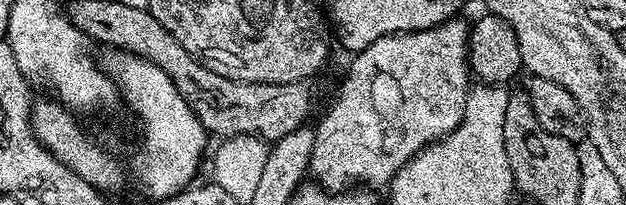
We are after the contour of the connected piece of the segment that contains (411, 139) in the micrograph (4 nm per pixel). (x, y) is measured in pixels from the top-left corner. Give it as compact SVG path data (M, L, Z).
M459 17L446 19L445 22L439 23L436 27L430 27L424 31L404 31L401 35L386 35L381 37L381 41L369 45L364 51L358 52L352 58L355 60L352 61L351 68L348 69L347 76L343 79L336 107L328 113L325 119L320 121L319 127L316 126L314 128L315 140L313 141L313 153L311 154L309 171L324 188L343 189L348 185L354 184L351 183L354 179L360 179L363 182L360 184L366 185L371 189L386 188L399 170L406 167L407 163L415 155L425 150L430 143L435 143L438 139L444 139L451 131L459 128L459 123L462 121L465 113L467 93L473 83L473 76L469 70L469 27L468 24L463 24L461 20L462 18Z

